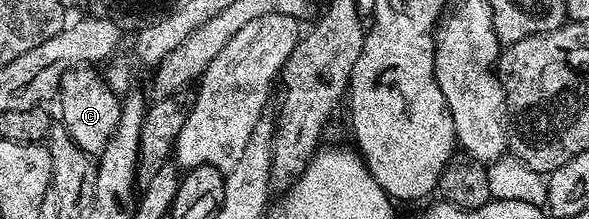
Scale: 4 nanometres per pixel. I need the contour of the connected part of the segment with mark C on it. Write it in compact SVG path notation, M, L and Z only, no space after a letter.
M93 66L72 68L67 74L63 74L59 89L59 101L61 100L60 123L64 124L67 134L84 152L100 154L111 142L115 130L119 126L119 114L123 103L122 97L114 92L104 75L97 73Z

